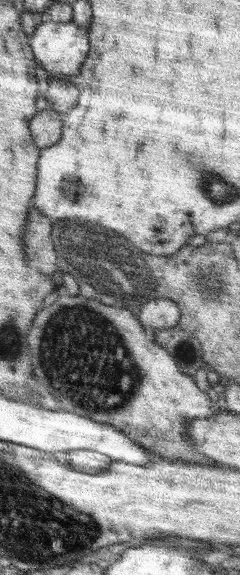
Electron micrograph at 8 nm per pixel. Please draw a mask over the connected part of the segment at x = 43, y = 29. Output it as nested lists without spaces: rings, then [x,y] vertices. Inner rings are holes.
[[[47,19],[41,22],[30,37],[30,47],[36,64],[40,63],[49,75],[78,76],[90,51],[87,33],[87,29],[75,24],[72,19],[69,22],[53,22]]]

